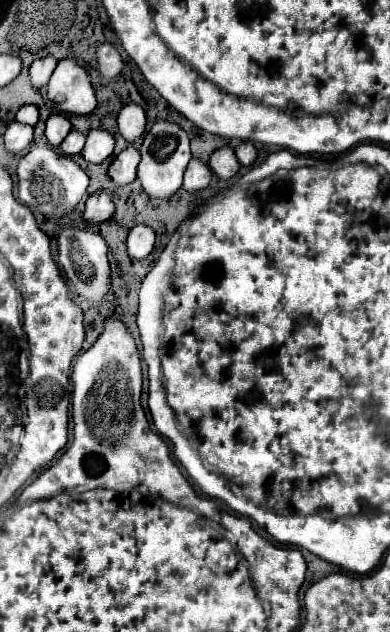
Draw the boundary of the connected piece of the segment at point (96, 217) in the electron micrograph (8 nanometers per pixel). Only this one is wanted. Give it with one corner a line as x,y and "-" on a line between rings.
98,190
94,194
90,194
90,198
86,200
86,210
84,210
84,220
90,224
98,224
108,220
114,214
114,200
112,200
112,192
108,190

